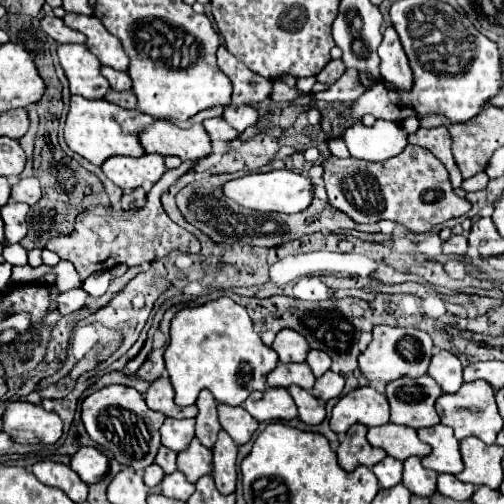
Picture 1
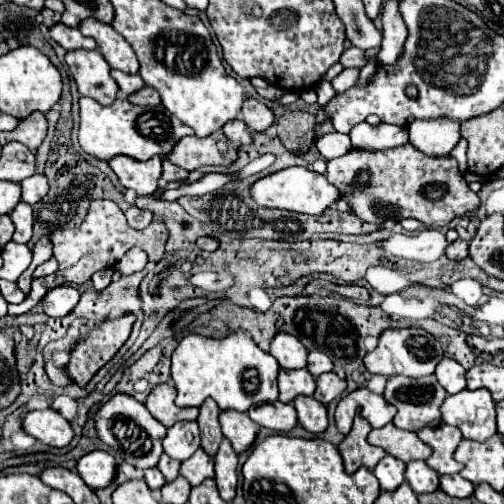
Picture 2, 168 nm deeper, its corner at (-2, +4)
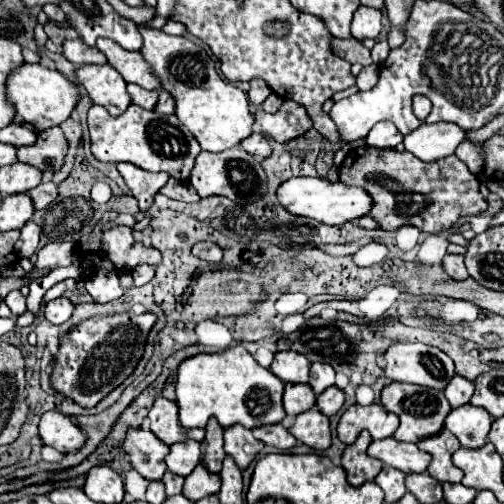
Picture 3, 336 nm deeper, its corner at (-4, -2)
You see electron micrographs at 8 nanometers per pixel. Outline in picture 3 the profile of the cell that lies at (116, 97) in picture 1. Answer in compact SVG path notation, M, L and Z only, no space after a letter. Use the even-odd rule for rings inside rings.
M161 90L159 92L159 102L157 102L155 110L161 112L161 114L173 114L175 112L175 100L173 100L173 96L169 96L169 92Z

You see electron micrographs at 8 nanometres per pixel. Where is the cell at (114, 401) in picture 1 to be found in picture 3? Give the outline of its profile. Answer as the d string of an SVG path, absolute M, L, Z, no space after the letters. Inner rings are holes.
M131 428L123 442L123 450L129 452L133 468L147 480L161 480L167 466L165 456L169 448L153 436L153 432L143 428Z

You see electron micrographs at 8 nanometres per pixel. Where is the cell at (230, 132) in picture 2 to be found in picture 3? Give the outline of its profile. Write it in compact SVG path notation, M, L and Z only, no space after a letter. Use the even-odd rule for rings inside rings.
M251 134L249 138L245 138L243 142L241 142L241 146L251 154L251 156L255 156L257 160L261 158L267 158L267 156L271 156L271 146L269 146L269 142L267 142L267 138L263 136L263 134Z

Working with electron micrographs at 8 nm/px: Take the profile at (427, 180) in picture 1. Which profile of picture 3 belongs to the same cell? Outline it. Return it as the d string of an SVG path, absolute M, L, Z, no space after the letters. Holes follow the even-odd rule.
M355 146L339 166L339 180L371 194L375 204L369 216L375 218L383 230L397 230L411 224L423 232L439 234L449 230L461 216L477 216L487 210L487 200L479 192L477 176L471 174L457 156L423 162L405 150Z

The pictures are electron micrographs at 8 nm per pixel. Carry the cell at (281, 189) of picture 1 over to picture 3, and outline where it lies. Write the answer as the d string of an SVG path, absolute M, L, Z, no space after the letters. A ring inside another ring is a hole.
M291 178L279 186L277 198L291 214L307 216L331 226L353 222L361 216L367 216L369 210L373 208L373 198L363 188L329 182L327 178Z

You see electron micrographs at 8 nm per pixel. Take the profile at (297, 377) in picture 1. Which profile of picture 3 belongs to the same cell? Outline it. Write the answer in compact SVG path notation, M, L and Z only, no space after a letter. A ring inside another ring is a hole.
M285 384L283 404L287 416L297 416L315 406L315 392L309 388L309 384Z

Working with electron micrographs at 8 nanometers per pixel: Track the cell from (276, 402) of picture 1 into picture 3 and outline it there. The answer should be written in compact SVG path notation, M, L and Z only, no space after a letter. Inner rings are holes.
M271 424L271 426L255 428L255 430L253 430L253 436L255 436L257 440L261 440L263 444L275 446L275 448L279 448L279 450L283 450L283 452L291 450L291 448L297 444L297 440L295 440L293 436L289 436L289 430L287 430L283 424Z

